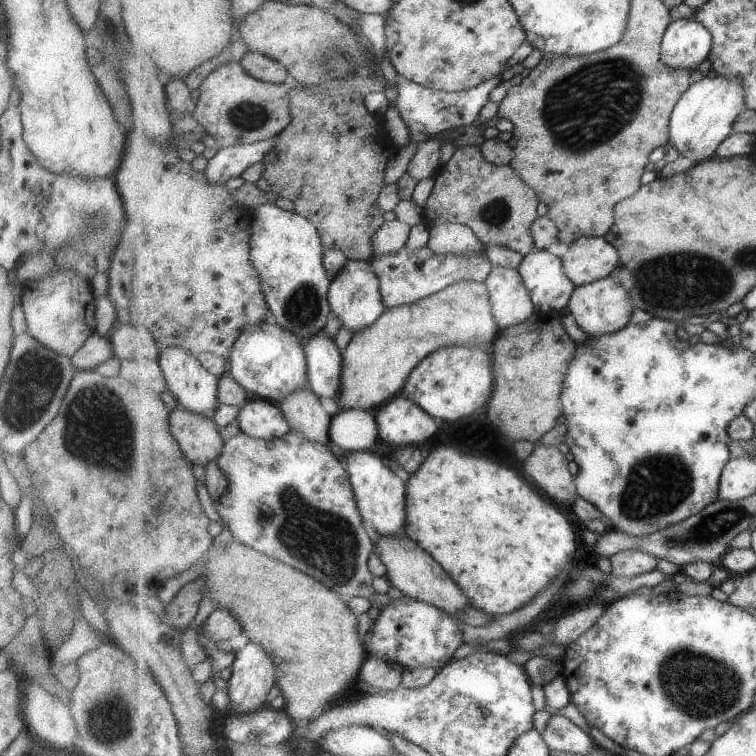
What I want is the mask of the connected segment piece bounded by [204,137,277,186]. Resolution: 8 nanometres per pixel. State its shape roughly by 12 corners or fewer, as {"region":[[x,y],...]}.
{"region":[[277,138],[216,150],[205,169],[225,186],[273,150]]}

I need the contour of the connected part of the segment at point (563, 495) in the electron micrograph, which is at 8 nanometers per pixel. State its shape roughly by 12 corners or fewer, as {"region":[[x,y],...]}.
{"region":[[540,445],[523,474],[561,506],[580,497],[567,456]]}

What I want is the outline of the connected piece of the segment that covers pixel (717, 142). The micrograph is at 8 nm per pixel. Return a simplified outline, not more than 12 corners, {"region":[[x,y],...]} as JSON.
{"region":[[707,74],[681,96],[670,144],[715,156],[745,111],[745,90]]}

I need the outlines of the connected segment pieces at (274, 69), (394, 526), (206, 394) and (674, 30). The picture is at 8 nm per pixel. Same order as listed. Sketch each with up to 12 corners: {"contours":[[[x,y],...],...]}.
{"contours":[[[247,51],[240,62],[263,82],[283,84],[291,74],[284,63]],[[348,452],[359,512],[380,536],[407,524],[406,482],[373,452]],[[162,348],[168,398],[213,417],[219,380],[195,354]],[[674,20],[662,40],[665,64],[698,70],[710,58],[711,31]]]}

